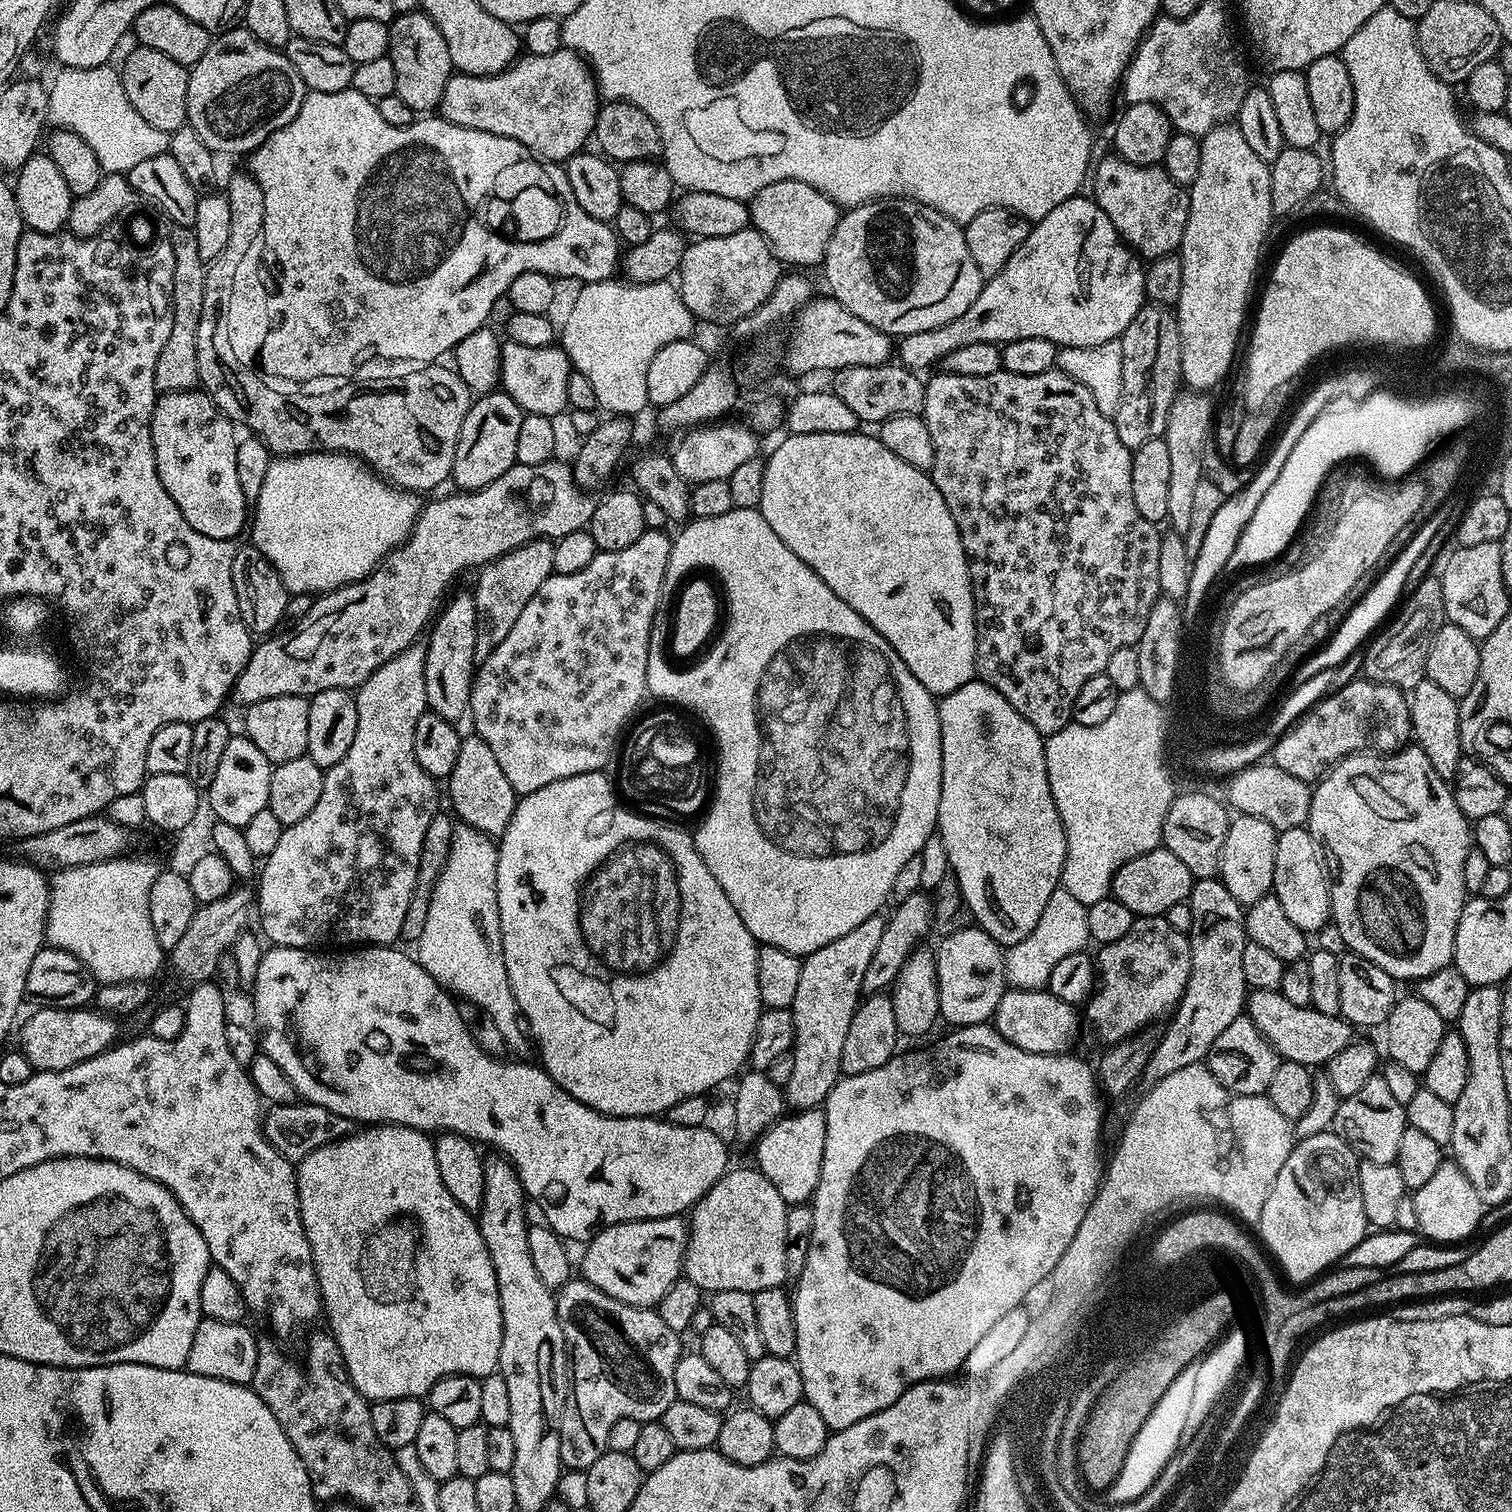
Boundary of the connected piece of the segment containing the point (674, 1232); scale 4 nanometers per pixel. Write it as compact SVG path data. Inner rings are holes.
M683 1215L610 1224L587 1241L588 1249L578 1260L578 1272L587 1284L618 1302L656 1308L666 1290L681 1279L689 1239L690 1228Z

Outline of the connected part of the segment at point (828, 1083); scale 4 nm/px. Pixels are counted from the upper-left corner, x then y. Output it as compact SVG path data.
M880 914L866 918L850 934L842 934L830 946L822 946L822 950L803 957L802 975L790 1009L796 1037L790 1053L792 1069L788 1072L788 1084L783 1085L789 1109L820 1108L840 1079L842 1045L850 1030L850 1018L854 1018L856 1005L862 999L862 974L866 974L866 966L882 938L884 922L885 917Z

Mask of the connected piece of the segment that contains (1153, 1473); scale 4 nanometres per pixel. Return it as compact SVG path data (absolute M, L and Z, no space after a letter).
M1195 1367L1182 1370L1182 1374L1178 1374L1178 1378L1170 1382L1170 1390L1166 1390L1162 1398L1158 1398L1158 1406L1150 1410L1150 1418L1146 1418L1142 1430L1138 1430L1118 1478L1107 1490L1106 1500L1109 1505L1130 1503L1146 1494L1151 1484L1162 1474L1163 1467L1181 1447L1186 1436L1184 1426L1194 1394L1194 1376Z

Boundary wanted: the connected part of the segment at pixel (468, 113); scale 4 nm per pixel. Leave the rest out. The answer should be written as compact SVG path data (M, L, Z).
M561 46L554 54L521 55L509 68L493 76L456 72L446 82L446 90L442 90L438 112L458 126L514 138L541 161L567 162L595 133L596 113L601 104L589 64L578 53Z

